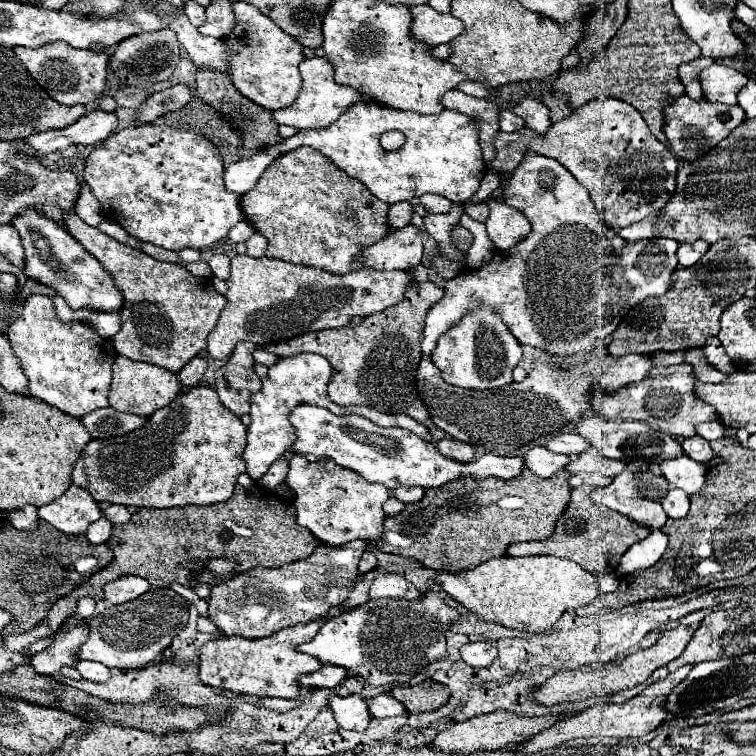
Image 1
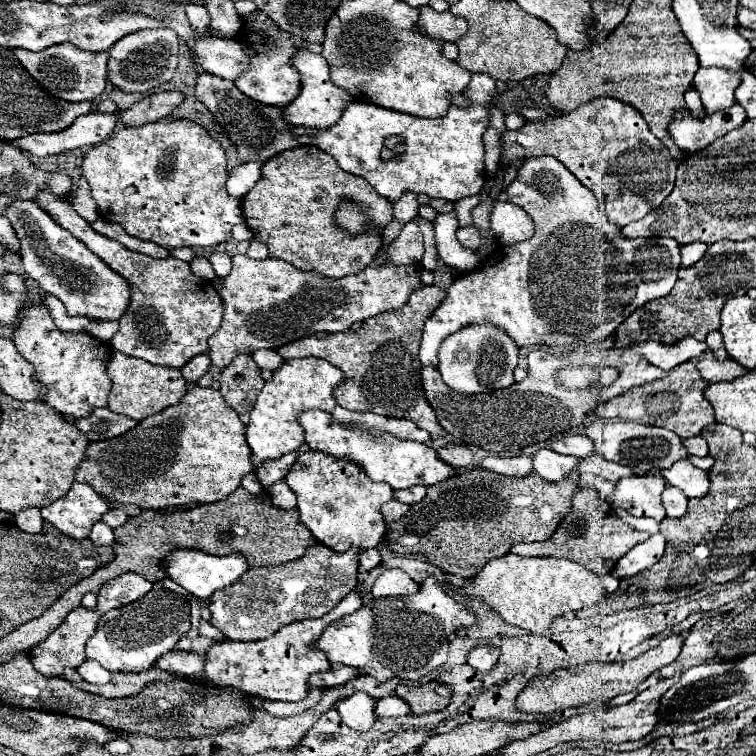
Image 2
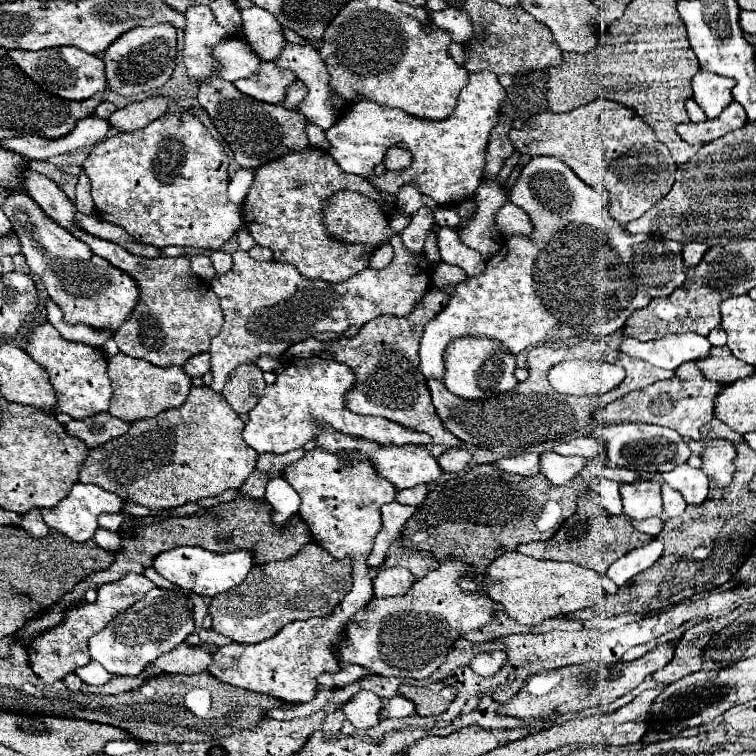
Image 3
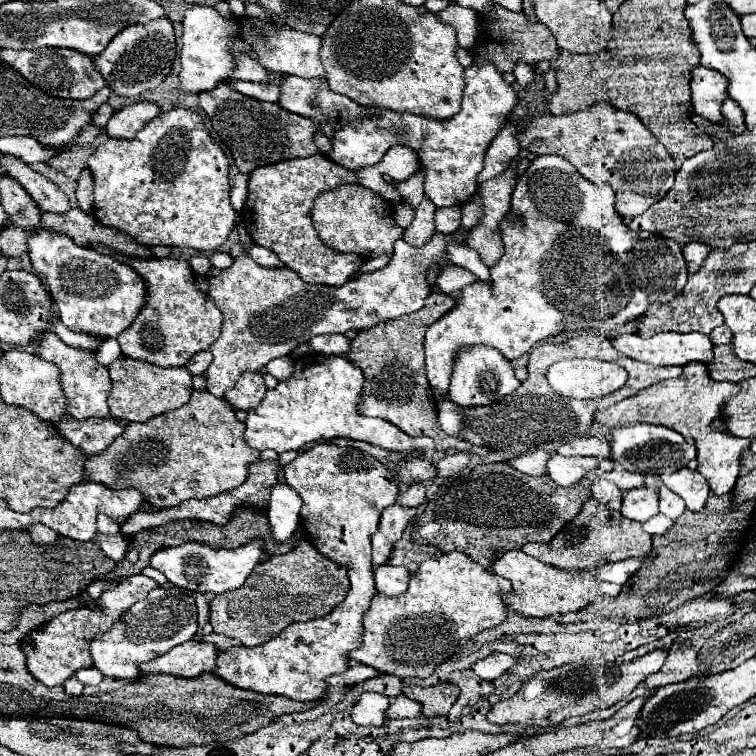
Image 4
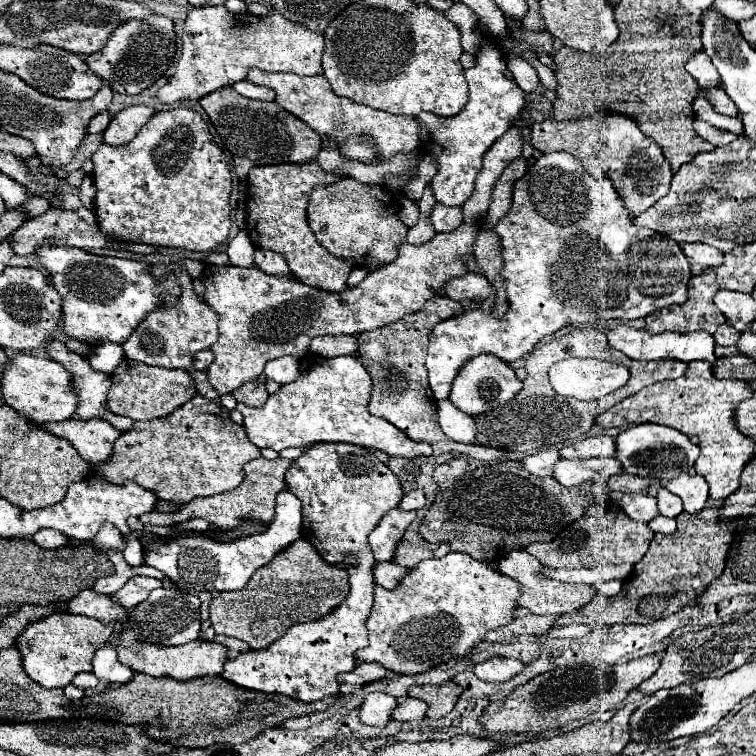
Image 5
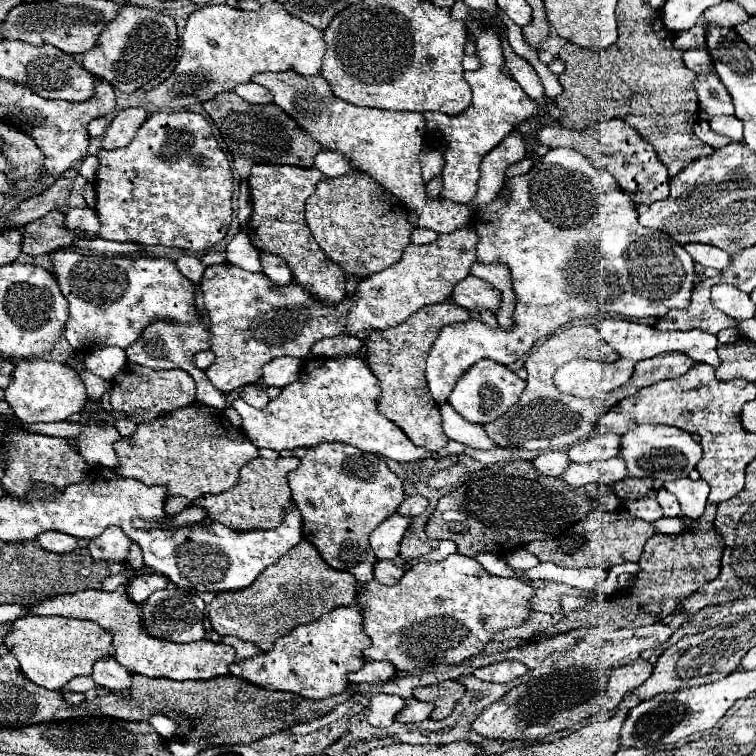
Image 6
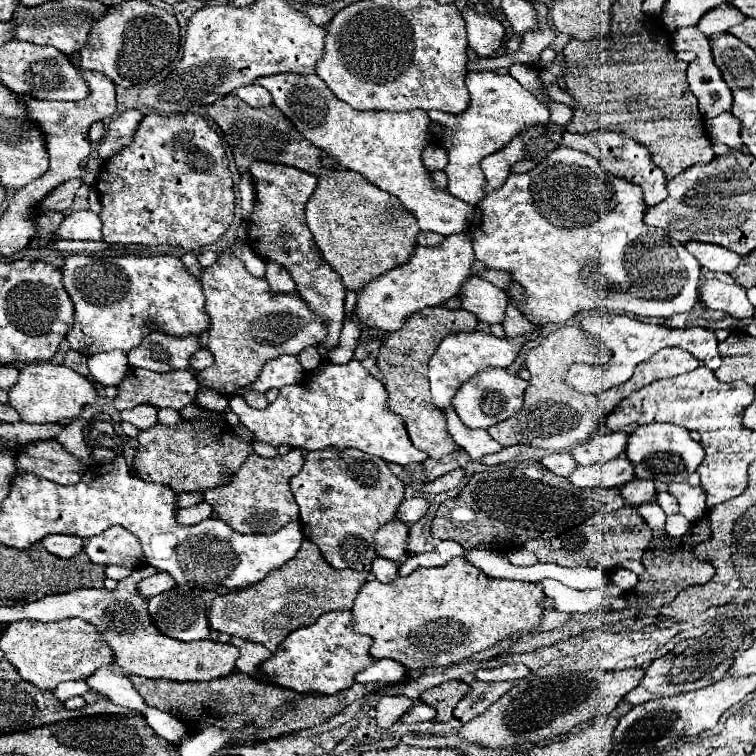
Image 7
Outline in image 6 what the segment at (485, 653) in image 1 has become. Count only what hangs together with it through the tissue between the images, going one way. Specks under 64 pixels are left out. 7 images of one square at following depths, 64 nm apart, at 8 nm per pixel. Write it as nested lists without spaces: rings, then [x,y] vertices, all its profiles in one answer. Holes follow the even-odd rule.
[[[498,662],[474,670],[474,676],[484,682],[510,682],[514,678],[524,676],[526,672],[528,668],[522,662]]]

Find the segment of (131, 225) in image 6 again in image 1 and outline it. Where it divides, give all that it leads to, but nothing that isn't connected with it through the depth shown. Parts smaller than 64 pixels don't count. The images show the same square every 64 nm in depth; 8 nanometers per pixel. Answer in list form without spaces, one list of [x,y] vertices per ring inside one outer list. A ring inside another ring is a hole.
[[[142,124],[112,134],[90,150],[84,166],[84,182],[102,204],[102,216],[106,220],[114,220],[134,238],[166,250],[210,248],[224,240],[234,224],[244,220],[240,196],[224,188],[224,162],[220,150],[204,136],[186,128]]]

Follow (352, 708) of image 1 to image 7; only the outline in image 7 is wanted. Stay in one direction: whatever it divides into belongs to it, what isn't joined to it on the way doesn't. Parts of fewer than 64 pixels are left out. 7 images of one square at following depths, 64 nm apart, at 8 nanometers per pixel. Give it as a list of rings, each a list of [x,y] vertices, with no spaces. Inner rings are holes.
[[[382,696],[376,704],[376,722],[382,728],[390,728],[394,722],[400,720],[402,714],[406,714],[416,702],[406,696]]]

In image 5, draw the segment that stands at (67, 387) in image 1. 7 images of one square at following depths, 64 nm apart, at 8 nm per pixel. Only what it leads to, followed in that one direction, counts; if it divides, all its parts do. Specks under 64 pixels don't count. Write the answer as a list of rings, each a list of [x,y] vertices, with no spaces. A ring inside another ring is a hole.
[[[52,340],[46,350],[52,360],[60,362],[62,366],[66,366],[66,370],[72,372],[72,382],[74,382],[72,386],[78,394],[76,414],[82,420],[90,420],[96,416],[96,418],[110,420],[120,432],[128,432],[128,428],[132,428],[134,422],[130,418],[122,418],[108,412],[106,399],[112,384],[110,376],[92,370],[86,358],[74,354],[58,340]]]

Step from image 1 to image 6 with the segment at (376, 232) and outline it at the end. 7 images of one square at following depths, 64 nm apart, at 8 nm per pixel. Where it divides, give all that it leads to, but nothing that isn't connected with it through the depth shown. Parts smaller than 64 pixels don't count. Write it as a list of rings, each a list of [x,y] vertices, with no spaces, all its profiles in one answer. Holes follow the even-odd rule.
[[[254,164],[248,186],[252,198],[252,216],[248,222],[248,236],[252,244],[266,254],[274,254],[286,260],[292,270],[294,282],[302,286],[310,296],[320,300],[320,304],[336,306],[344,300],[346,278],[338,264],[328,262],[322,248],[316,244],[314,236],[306,228],[304,204],[320,180],[326,176],[318,168],[298,168],[298,166],[274,166],[274,164]]]

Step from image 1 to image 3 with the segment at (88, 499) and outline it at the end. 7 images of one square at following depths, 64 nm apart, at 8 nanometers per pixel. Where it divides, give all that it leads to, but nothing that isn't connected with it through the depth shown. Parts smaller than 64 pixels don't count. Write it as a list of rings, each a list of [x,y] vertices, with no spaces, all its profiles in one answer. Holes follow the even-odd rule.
[[[76,482],[72,486],[70,494],[64,500],[60,500],[54,508],[44,508],[42,510],[42,518],[44,518],[44,522],[50,528],[60,530],[62,534],[66,534],[68,538],[72,538],[74,542],[86,542],[86,540],[90,540],[94,536],[98,514],[102,514],[102,512],[120,514],[120,512],[124,512],[126,504],[128,504],[128,500],[124,500],[118,494],[112,494],[112,492],[104,490],[104,488],[96,488],[96,484]]]

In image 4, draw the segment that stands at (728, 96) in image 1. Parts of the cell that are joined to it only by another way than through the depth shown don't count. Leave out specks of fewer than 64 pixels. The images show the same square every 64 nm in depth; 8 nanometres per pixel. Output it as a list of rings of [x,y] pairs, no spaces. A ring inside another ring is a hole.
[[[698,64],[692,70],[692,108],[702,118],[712,124],[726,124],[726,118],[720,112],[722,100],[728,96],[726,80],[714,68]]]

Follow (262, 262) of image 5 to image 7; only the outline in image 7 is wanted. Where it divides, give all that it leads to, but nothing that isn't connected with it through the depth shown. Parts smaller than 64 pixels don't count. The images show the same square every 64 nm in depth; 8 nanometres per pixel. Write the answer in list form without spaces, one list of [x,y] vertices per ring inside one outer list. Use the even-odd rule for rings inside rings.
[[[266,262],[266,280],[270,284],[270,288],[274,292],[282,292],[282,294],[292,294],[296,292],[296,284],[294,280],[288,276],[288,272],[284,268],[280,268],[278,264]]]

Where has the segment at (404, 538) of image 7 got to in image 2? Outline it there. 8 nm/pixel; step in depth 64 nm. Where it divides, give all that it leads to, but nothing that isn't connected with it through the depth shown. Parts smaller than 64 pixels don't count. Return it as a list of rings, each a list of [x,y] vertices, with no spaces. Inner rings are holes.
[[[390,500],[390,502],[386,502],[386,504],[382,506],[384,522],[386,522],[386,524],[394,524],[394,522],[398,522],[400,516],[404,516],[408,510],[410,510],[408,504],[402,504],[402,502],[398,502],[398,500]],[[380,548],[364,550],[364,552],[360,554],[360,568],[368,572],[368,570],[372,570],[372,568],[380,566],[380,560],[382,560],[382,556],[380,556]]]

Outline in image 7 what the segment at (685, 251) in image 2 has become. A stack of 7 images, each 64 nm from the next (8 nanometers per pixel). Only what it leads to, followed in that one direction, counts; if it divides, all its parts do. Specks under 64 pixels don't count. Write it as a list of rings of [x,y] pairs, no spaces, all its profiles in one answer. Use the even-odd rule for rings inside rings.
[[[688,242],[686,248],[692,256],[696,256],[700,260],[700,264],[704,268],[708,268],[712,272],[732,274],[738,268],[738,264],[744,260],[740,254],[736,254],[728,248],[716,246],[716,244],[708,244],[708,242]]]

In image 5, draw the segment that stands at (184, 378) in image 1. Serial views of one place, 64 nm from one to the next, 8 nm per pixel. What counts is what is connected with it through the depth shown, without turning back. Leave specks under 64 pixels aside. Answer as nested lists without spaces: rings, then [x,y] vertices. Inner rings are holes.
[[[202,350],[202,352],[198,352],[198,354],[194,356],[194,368],[204,372],[204,370],[212,364],[212,360],[214,360],[214,354],[212,354],[210,350]]]

